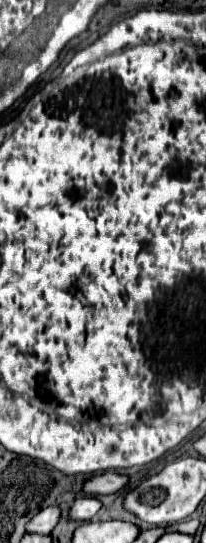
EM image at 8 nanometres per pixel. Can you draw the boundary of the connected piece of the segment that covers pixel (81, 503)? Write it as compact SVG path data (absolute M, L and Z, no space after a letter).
M79 497L73 503L69 515L75 521L91 521L99 509L101 509L101 501L97 497Z

